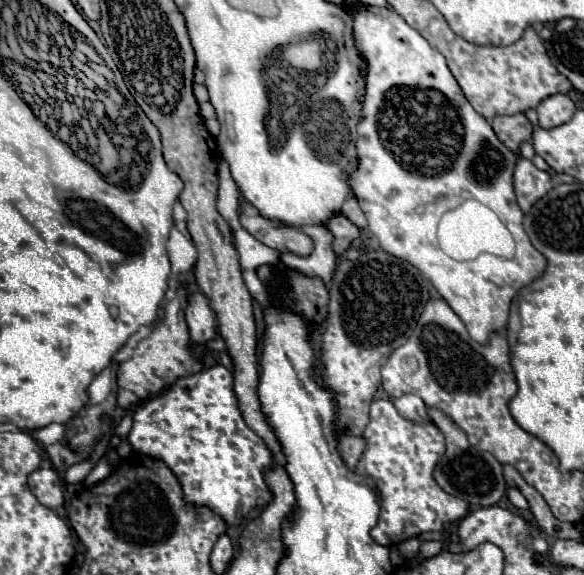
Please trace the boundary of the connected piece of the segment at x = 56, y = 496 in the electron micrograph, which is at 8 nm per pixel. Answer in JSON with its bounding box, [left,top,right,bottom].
[29,468,63,508]

